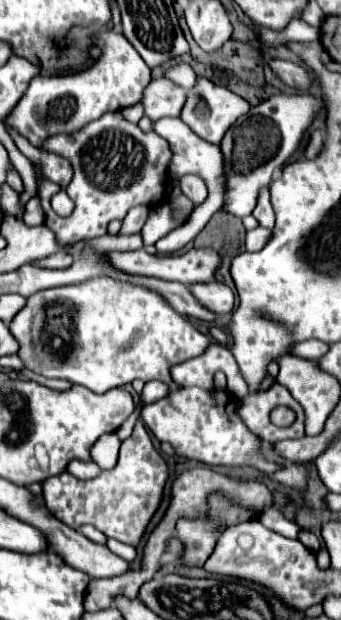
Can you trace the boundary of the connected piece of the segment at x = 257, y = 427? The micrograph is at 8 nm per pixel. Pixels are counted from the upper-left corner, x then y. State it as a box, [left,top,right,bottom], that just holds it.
[238,384,304,442]

